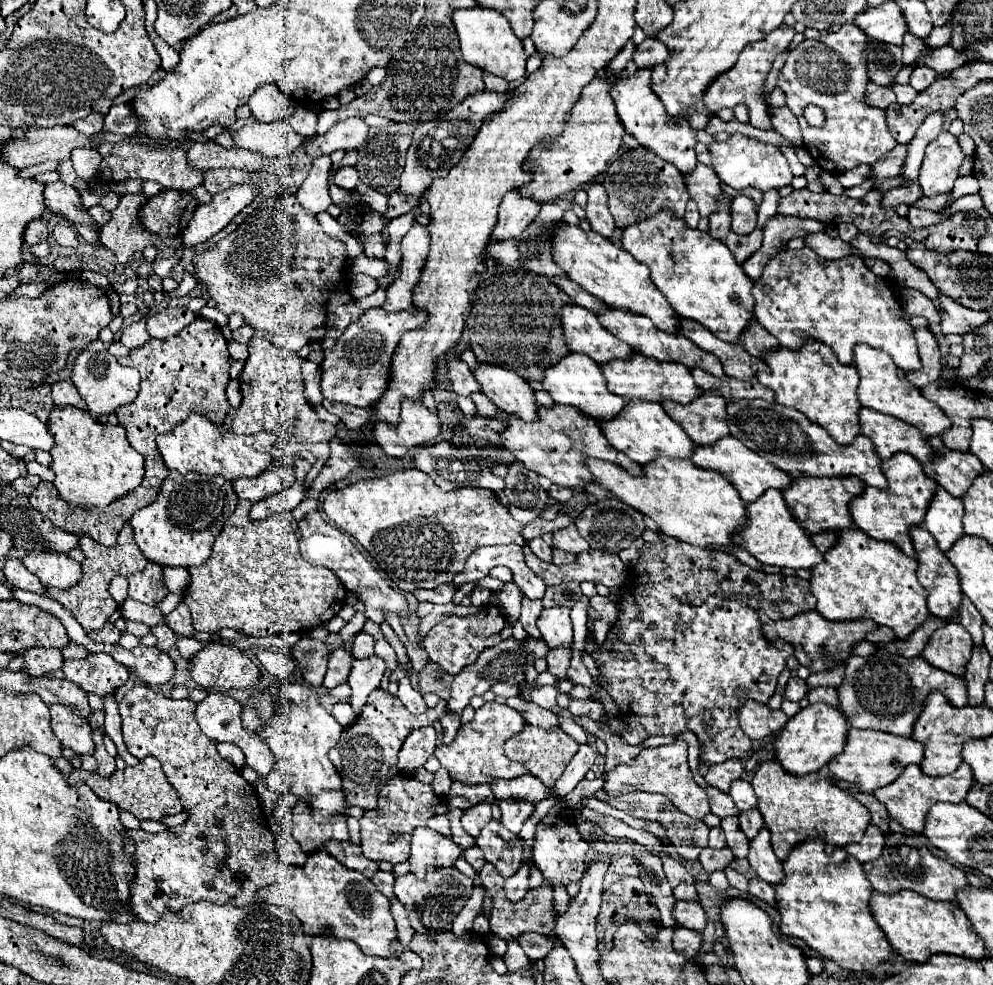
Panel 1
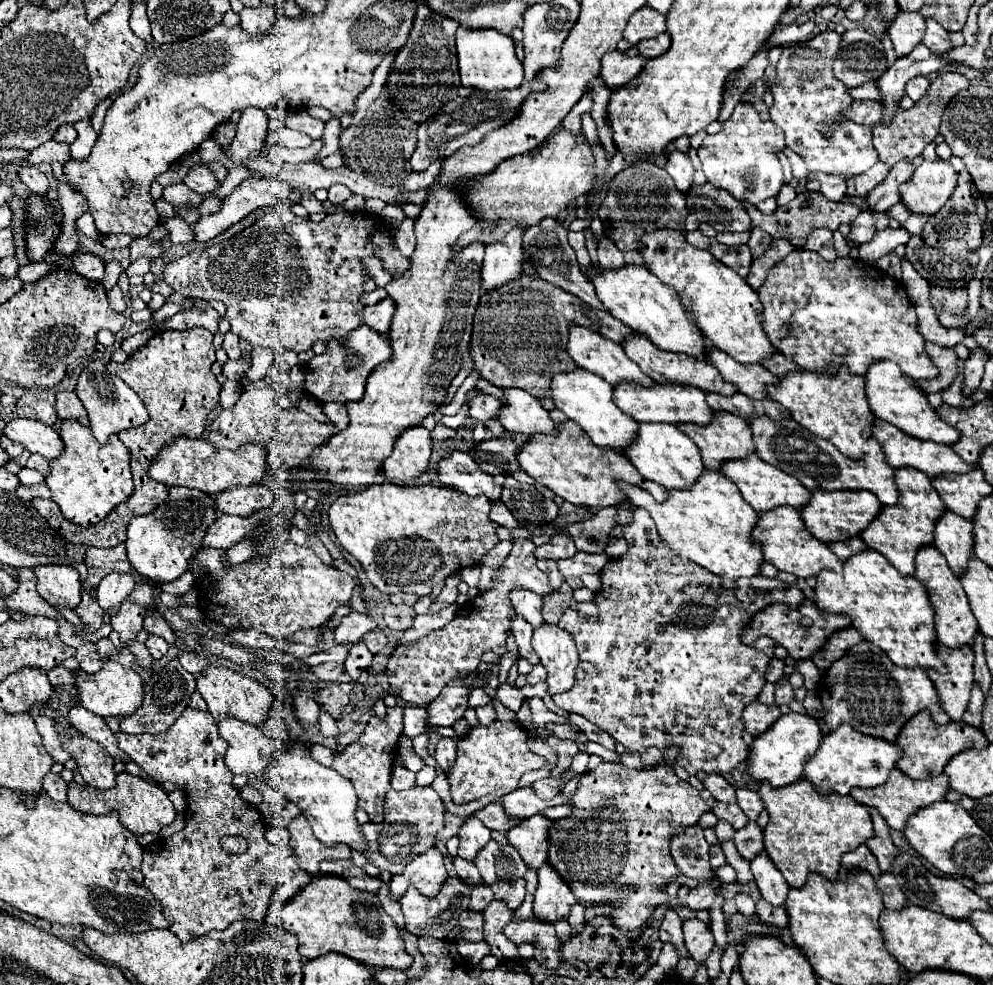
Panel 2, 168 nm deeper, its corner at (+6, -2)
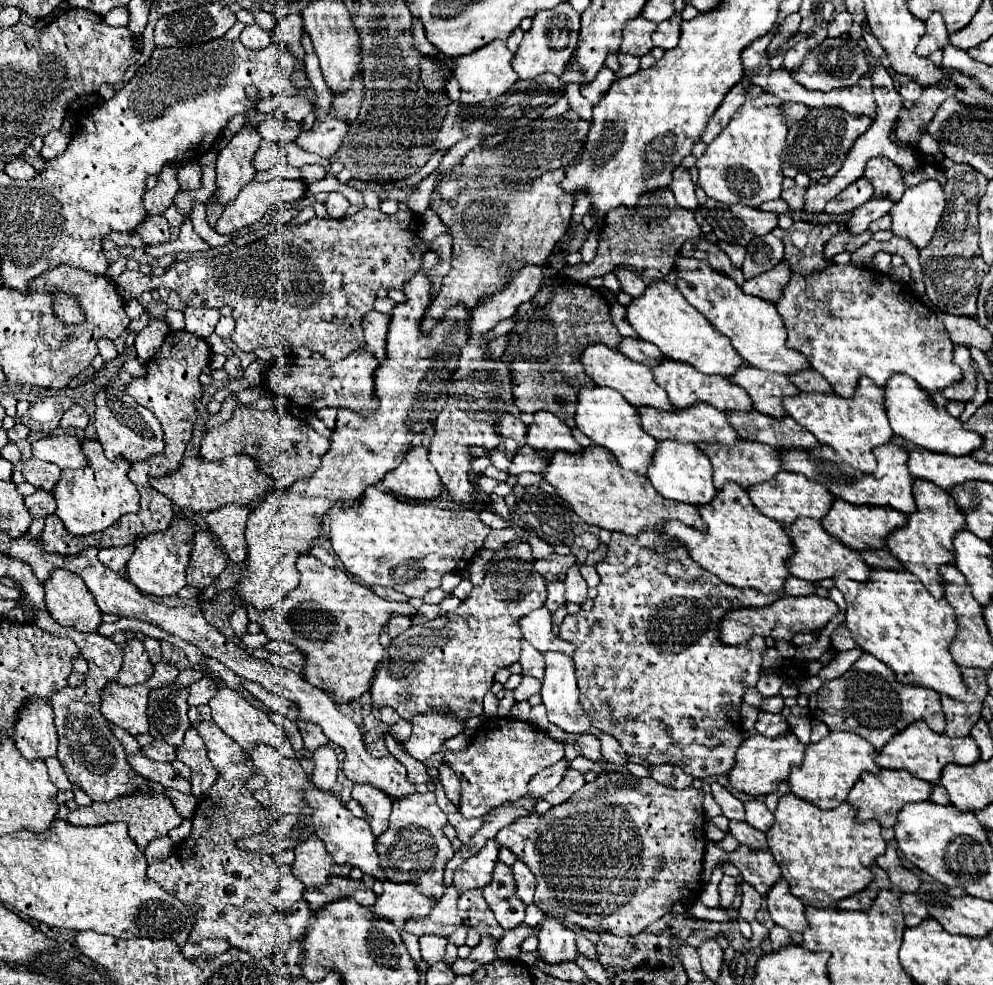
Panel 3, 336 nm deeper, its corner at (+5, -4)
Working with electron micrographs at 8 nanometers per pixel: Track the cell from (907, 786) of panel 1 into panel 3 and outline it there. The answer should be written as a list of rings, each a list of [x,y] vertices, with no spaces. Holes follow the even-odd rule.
[[[882,769],[882,771],[878,771],[878,775],[872,775],[872,773],[860,775],[860,779],[852,787],[846,801],[852,803],[852,807],[856,807],[856,819],[858,821],[874,819],[882,827],[892,827],[892,823],[896,823],[896,817],[898,817],[898,813],[904,805],[918,803],[918,801],[928,801],[930,793],[932,793],[932,785],[928,781],[916,779],[908,771]]]

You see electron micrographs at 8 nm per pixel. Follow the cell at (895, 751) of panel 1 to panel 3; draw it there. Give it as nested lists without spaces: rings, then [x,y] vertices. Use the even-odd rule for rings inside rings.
[[[834,731],[818,743],[810,743],[806,747],[804,759],[800,765],[792,769],[790,775],[790,793],[798,795],[804,801],[814,803],[820,809],[834,809],[846,801],[848,791],[856,783],[862,771],[878,773],[880,767],[874,763],[876,749],[856,733],[850,731]]]

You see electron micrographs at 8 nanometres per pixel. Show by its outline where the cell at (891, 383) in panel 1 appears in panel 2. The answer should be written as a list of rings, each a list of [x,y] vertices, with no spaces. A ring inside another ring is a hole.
[[[873,361],[865,373],[865,395],[869,401],[869,407],[875,417],[889,421],[897,425],[903,433],[925,439],[925,441],[935,441],[941,445],[953,445],[959,439],[959,431],[951,425],[947,425],[937,411],[927,403],[927,397],[921,389],[917,389],[917,383],[903,375],[903,371],[893,363],[893,361]]]

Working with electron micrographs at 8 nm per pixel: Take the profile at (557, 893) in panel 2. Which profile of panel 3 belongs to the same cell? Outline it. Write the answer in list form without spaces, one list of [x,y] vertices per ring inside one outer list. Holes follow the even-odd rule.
[[[546,915],[542,927],[538,931],[538,953],[540,959],[548,965],[576,961],[578,947],[576,947],[576,933],[564,927],[560,921]]]

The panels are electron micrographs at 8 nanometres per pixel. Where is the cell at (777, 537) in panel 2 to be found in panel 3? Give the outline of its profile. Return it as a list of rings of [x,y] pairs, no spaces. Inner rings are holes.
[[[798,519],[794,525],[784,527],[786,533],[790,535],[792,543],[794,543],[794,555],[788,559],[788,569],[794,577],[818,583],[822,579],[830,579],[836,573],[846,573],[850,579],[854,581],[864,581],[870,575],[870,567],[864,563],[862,555],[854,549],[848,549],[848,545],[840,543],[840,539],[836,539],[834,535],[828,535],[828,531],[824,531],[822,523],[816,519]]]

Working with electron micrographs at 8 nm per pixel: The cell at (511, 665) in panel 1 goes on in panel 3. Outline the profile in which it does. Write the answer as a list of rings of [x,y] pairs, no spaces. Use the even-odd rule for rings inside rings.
[[[436,711],[416,715],[412,721],[412,735],[404,743],[404,751],[416,761],[428,761],[432,753],[438,753],[446,739],[462,733],[462,721],[452,715],[440,715]]]

